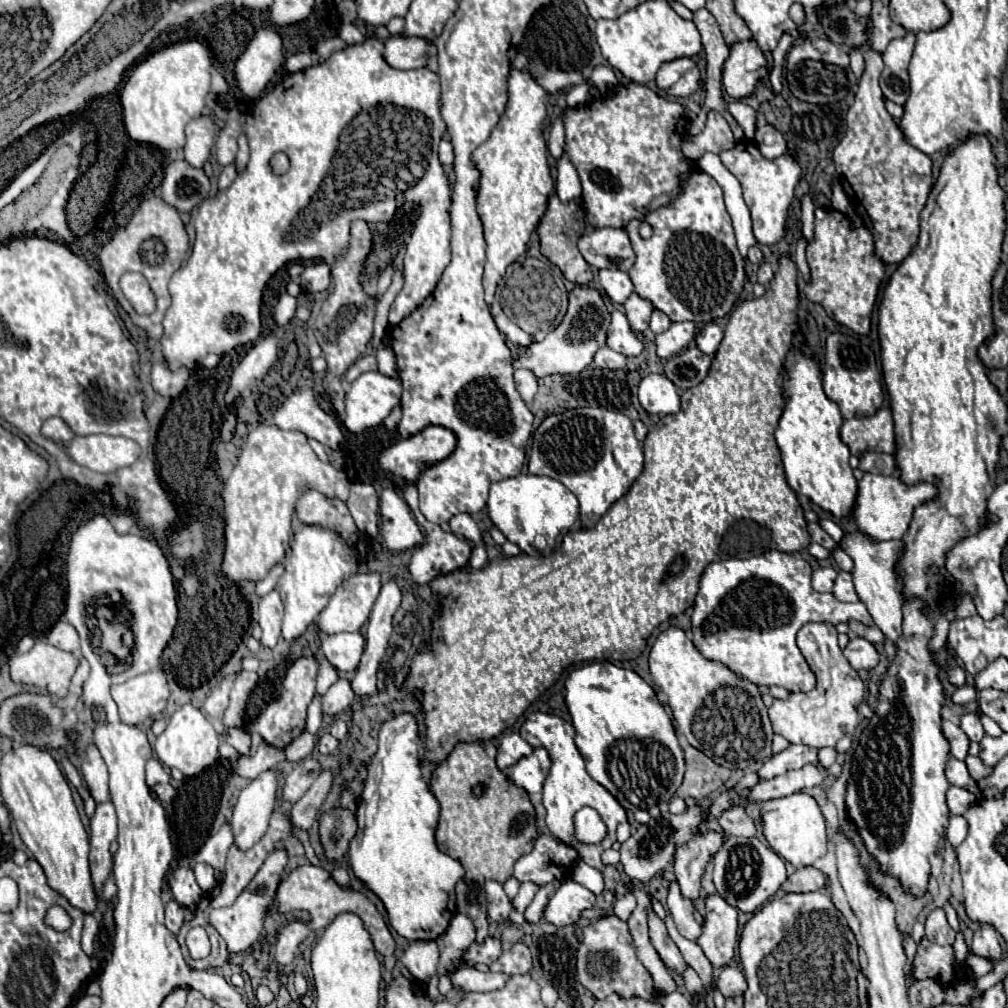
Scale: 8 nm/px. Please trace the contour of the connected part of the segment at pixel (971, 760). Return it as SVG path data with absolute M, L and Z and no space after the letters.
M969 755L969 757L965 759L965 763L967 763L967 769L969 769L969 773L973 775L975 781L981 781L983 777L989 777L991 771L993 771L991 767L983 765L983 761L981 761L979 757L973 757L973 755Z

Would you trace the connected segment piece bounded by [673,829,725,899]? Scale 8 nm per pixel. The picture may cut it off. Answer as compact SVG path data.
M709 829L695 833L687 845L679 845L679 849L675 849L673 873L687 899L699 897L701 877L705 875L709 861L721 849L723 841L723 833Z

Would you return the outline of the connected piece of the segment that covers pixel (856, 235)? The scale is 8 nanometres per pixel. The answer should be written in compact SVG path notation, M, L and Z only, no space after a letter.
M815 207L815 239L807 247L807 263L811 269L811 283L805 285L805 297L813 303L821 303L831 319L849 327L851 331L865 335L871 325L871 311L877 299L877 291L883 279L883 261L875 255L875 243L871 233L861 229L851 229L847 215L835 211L833 207Z

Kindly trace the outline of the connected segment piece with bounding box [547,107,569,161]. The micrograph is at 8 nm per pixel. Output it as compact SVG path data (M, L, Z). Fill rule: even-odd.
M565 107L562 110L560 116L556 119L556 121L552 125L550 136L547 142L548 150L556 161L563 153L562 146L564 145L565 142L565 129L562 114L568 110L569 108Z

